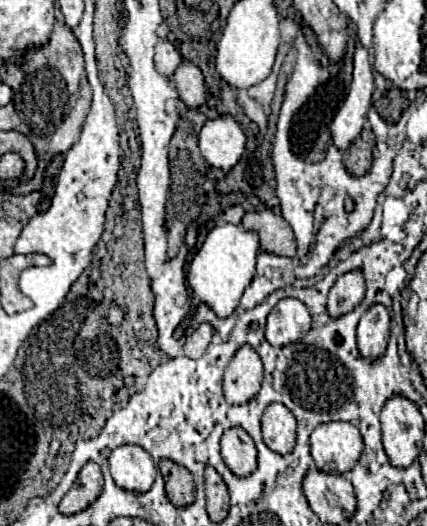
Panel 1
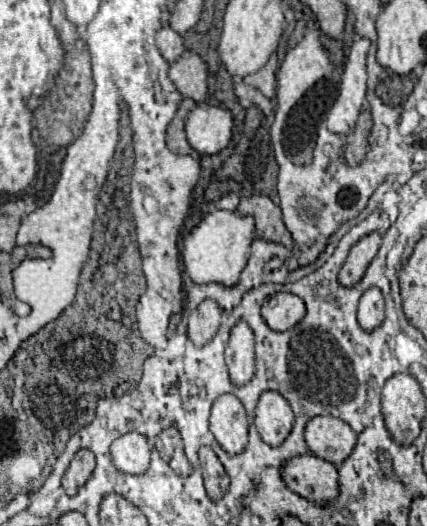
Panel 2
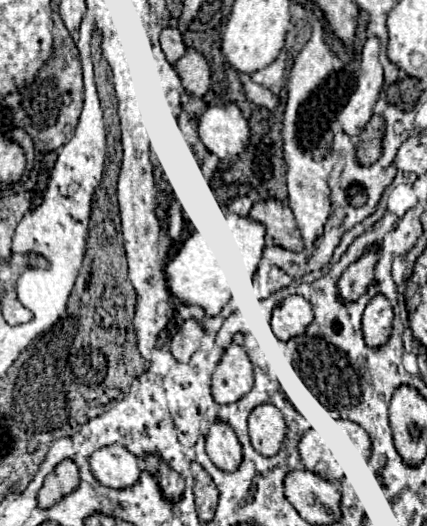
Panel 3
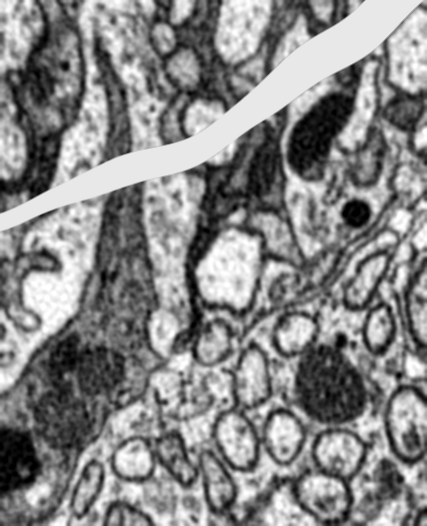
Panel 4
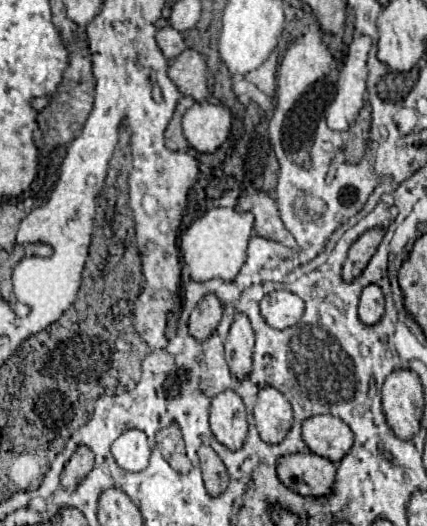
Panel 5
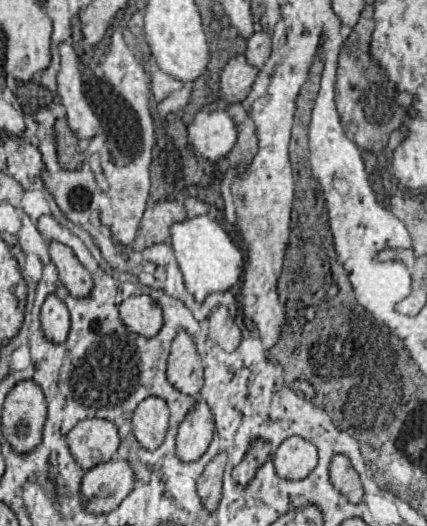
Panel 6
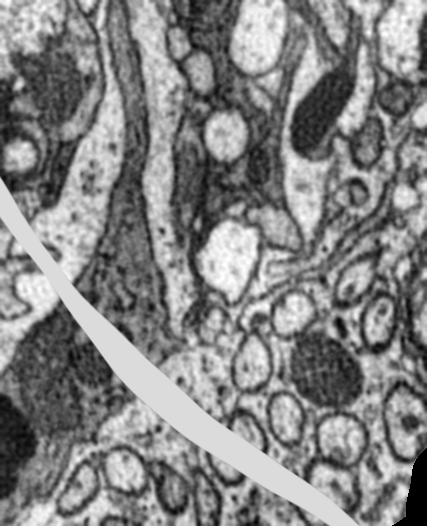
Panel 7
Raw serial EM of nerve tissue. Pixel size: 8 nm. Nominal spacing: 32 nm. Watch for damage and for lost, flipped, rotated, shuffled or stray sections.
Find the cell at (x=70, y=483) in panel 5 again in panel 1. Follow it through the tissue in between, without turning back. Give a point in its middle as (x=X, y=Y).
(x=89, y=484)

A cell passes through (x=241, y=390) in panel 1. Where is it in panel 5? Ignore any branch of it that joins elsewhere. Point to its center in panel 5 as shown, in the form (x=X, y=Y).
(x=240, y=344)

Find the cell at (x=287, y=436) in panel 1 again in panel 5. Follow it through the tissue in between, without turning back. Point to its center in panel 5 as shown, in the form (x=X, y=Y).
(x=274, y=416)

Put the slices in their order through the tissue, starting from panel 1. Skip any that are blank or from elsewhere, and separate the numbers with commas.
1, 7, 3, 6, 4, 2, 5

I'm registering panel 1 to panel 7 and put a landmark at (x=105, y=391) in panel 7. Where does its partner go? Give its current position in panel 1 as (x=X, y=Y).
(x=112, y=384)

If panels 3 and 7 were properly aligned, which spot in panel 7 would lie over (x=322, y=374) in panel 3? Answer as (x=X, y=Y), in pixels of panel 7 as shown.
(x=322, y=368)

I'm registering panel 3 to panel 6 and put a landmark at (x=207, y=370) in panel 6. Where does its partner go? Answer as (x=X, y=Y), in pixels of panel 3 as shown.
(x=207, y=378)

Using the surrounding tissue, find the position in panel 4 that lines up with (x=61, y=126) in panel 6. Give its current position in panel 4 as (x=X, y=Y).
(x=375, y=143)

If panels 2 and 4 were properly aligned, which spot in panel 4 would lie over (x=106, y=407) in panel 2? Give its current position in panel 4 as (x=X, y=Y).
(x=111, y=416)

